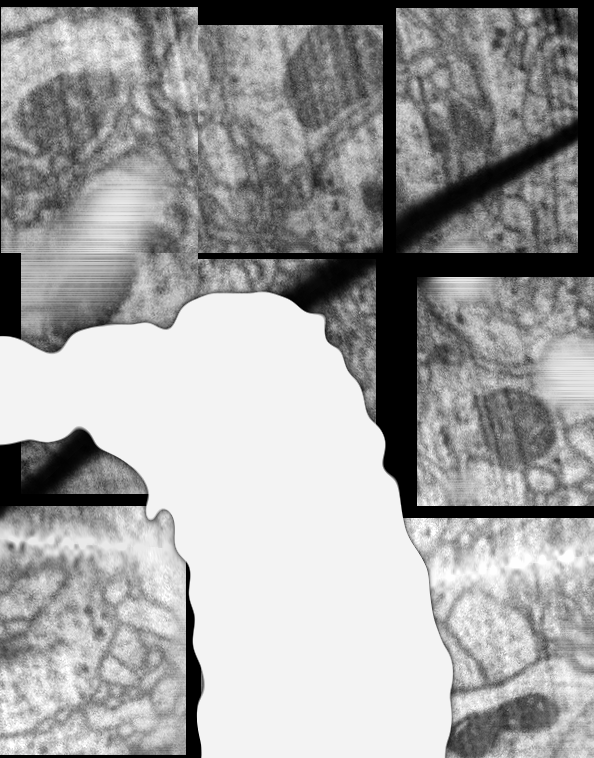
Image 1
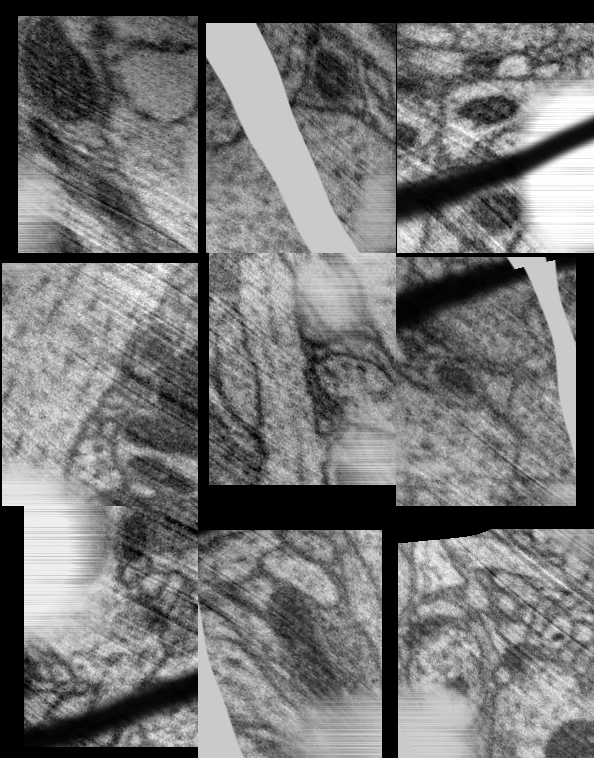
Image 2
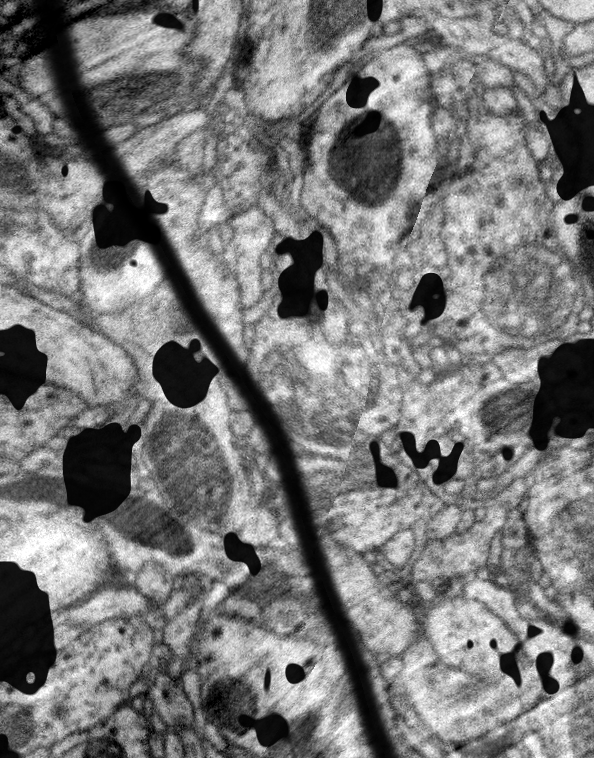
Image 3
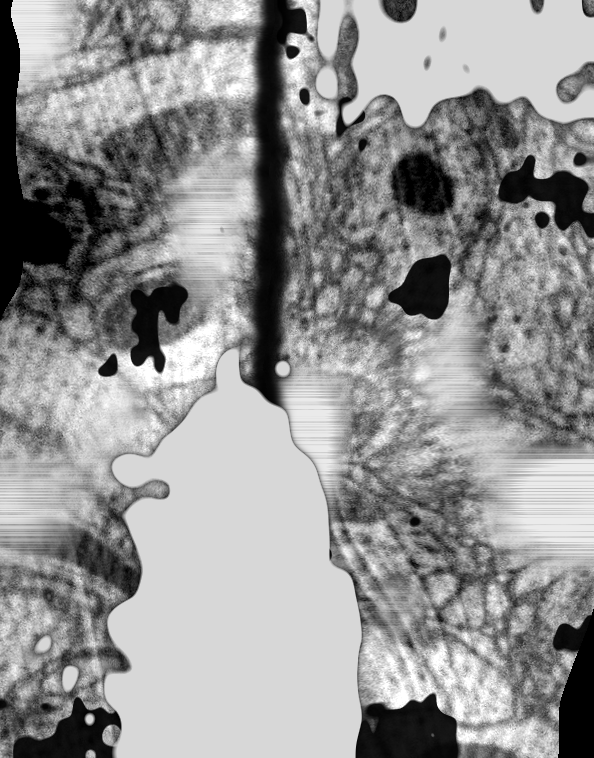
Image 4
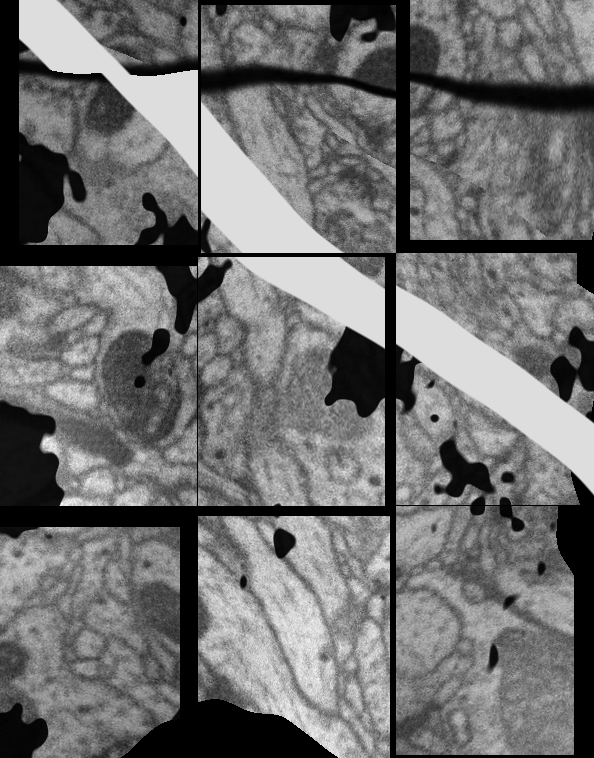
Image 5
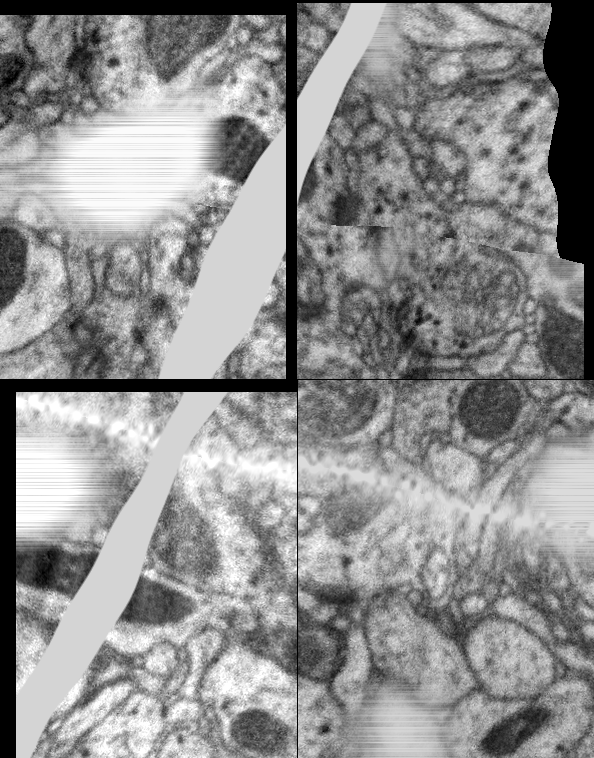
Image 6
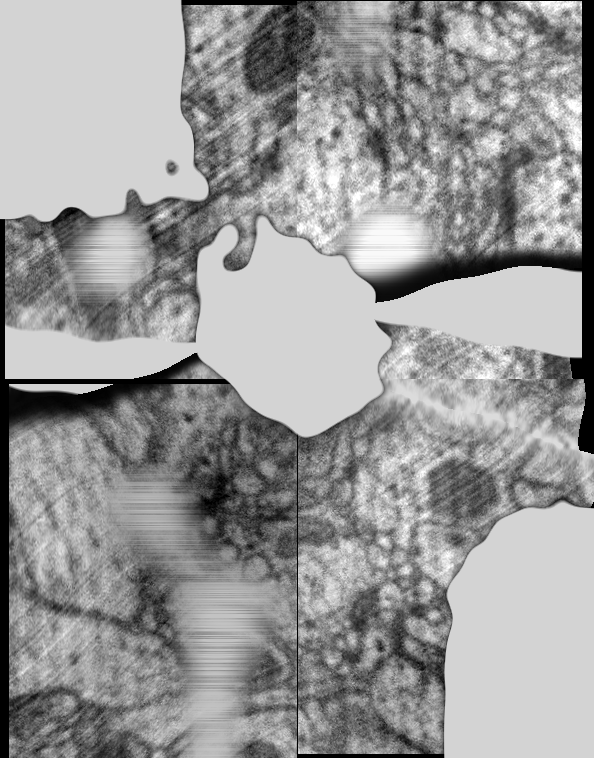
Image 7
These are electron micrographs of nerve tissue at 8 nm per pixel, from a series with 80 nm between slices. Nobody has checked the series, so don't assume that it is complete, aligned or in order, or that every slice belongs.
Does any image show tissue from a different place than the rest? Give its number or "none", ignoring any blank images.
2

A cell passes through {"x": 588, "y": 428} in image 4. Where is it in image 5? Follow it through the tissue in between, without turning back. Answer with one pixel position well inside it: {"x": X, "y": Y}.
{"x": 536, "y": 308}

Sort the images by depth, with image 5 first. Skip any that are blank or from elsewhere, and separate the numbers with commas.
5, 3, 6, 4, 1, 7

